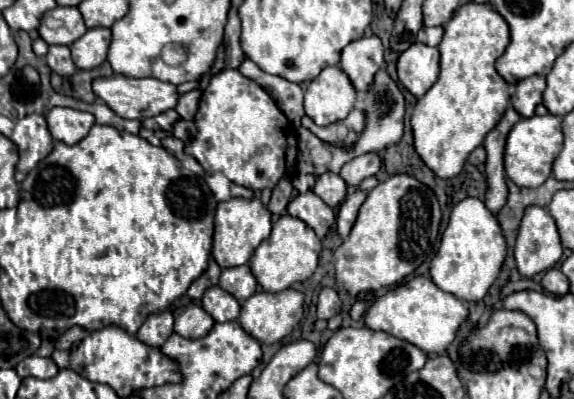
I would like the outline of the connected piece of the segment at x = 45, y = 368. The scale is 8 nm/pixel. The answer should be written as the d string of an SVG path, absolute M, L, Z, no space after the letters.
M28 356L16 366L16 372L20 378L54 378L58 374L58 366L52 358L40 358L40 356Z

